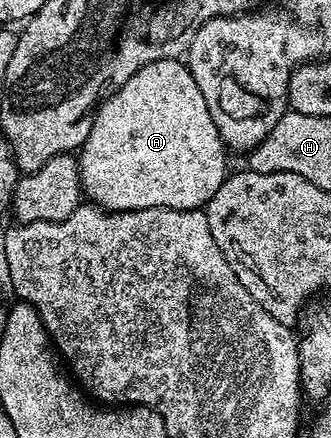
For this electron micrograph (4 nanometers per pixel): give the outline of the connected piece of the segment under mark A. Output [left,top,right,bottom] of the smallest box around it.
[78,58,229,212]

